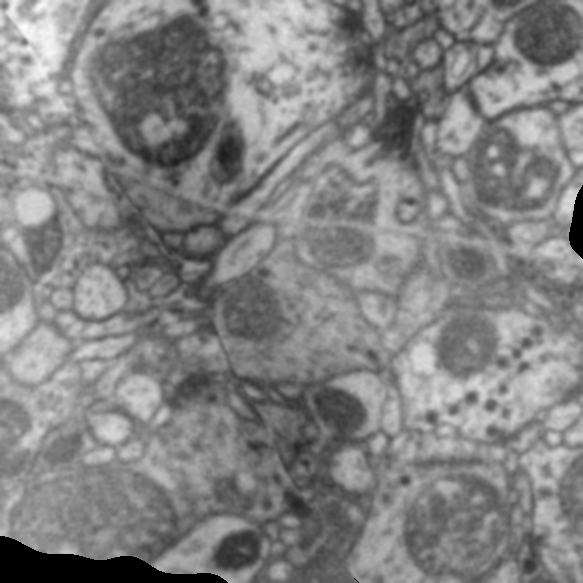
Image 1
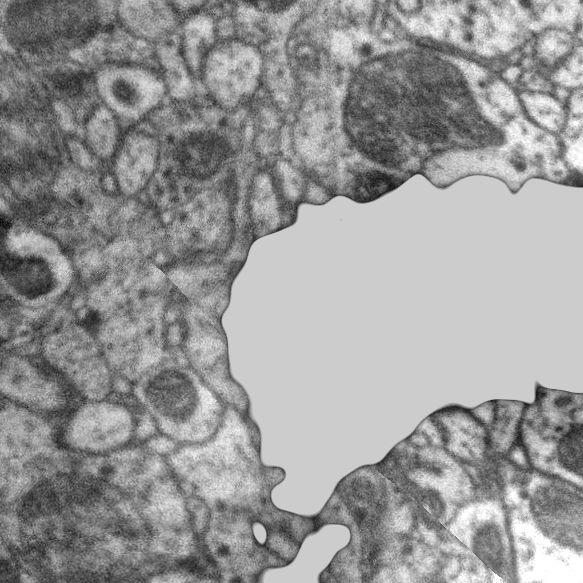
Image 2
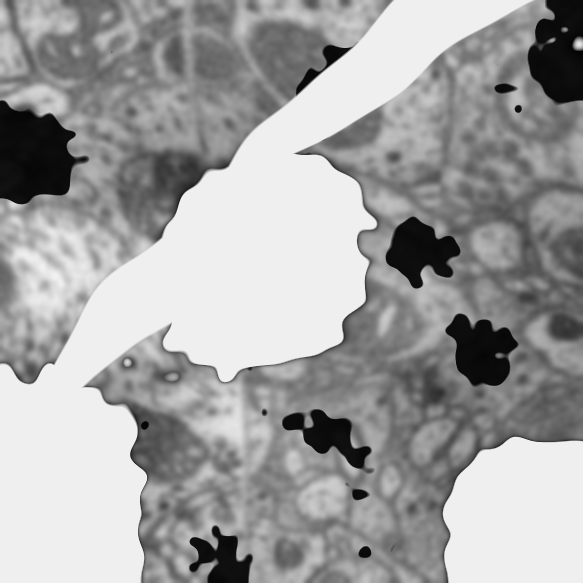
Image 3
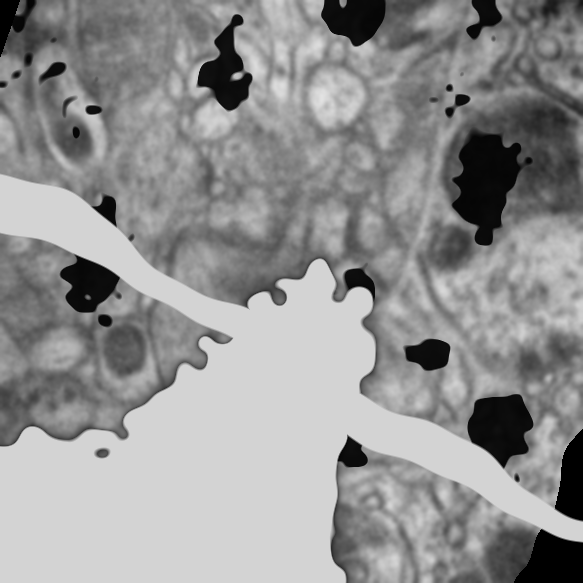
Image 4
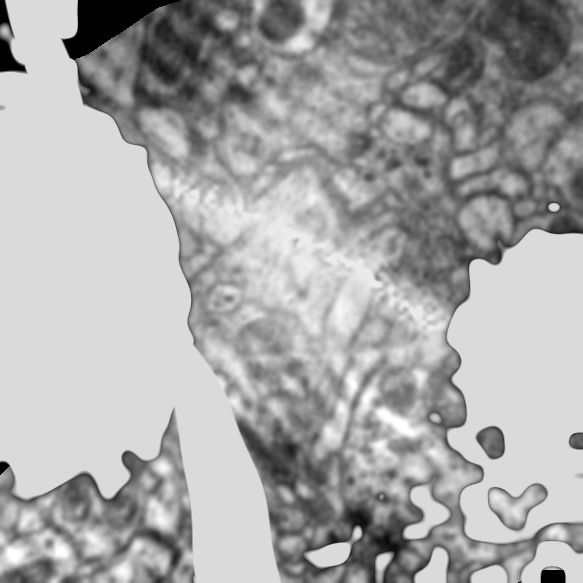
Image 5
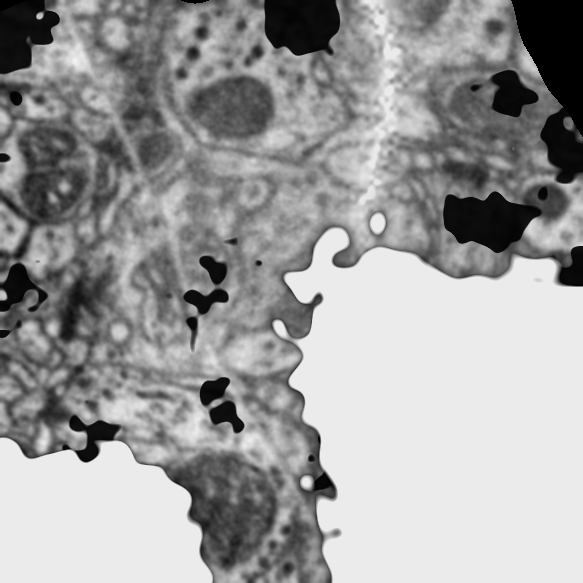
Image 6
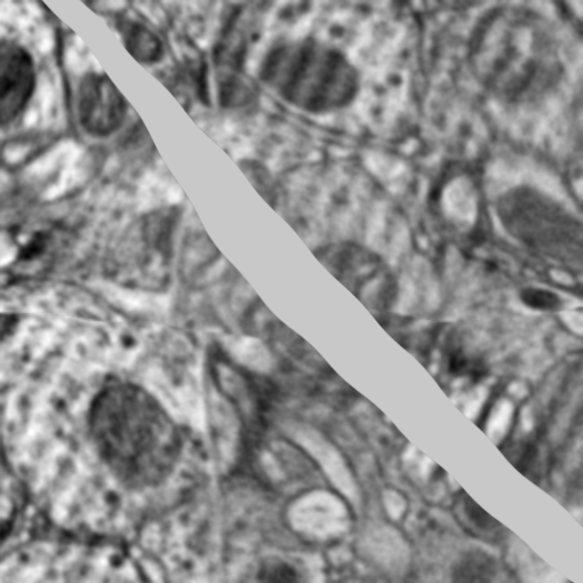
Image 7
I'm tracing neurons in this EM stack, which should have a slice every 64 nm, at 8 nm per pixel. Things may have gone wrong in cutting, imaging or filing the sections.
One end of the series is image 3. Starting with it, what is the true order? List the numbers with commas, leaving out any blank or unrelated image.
3, 7, 6, 1, 5, 4, 2

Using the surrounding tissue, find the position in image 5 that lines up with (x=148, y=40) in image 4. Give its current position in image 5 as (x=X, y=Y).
(x=422, y=26)

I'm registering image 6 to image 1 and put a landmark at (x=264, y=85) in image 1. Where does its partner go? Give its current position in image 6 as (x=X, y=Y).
(x=164, y=439)

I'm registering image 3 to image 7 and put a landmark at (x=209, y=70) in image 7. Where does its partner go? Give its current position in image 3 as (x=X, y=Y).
(x=185, y=31)

